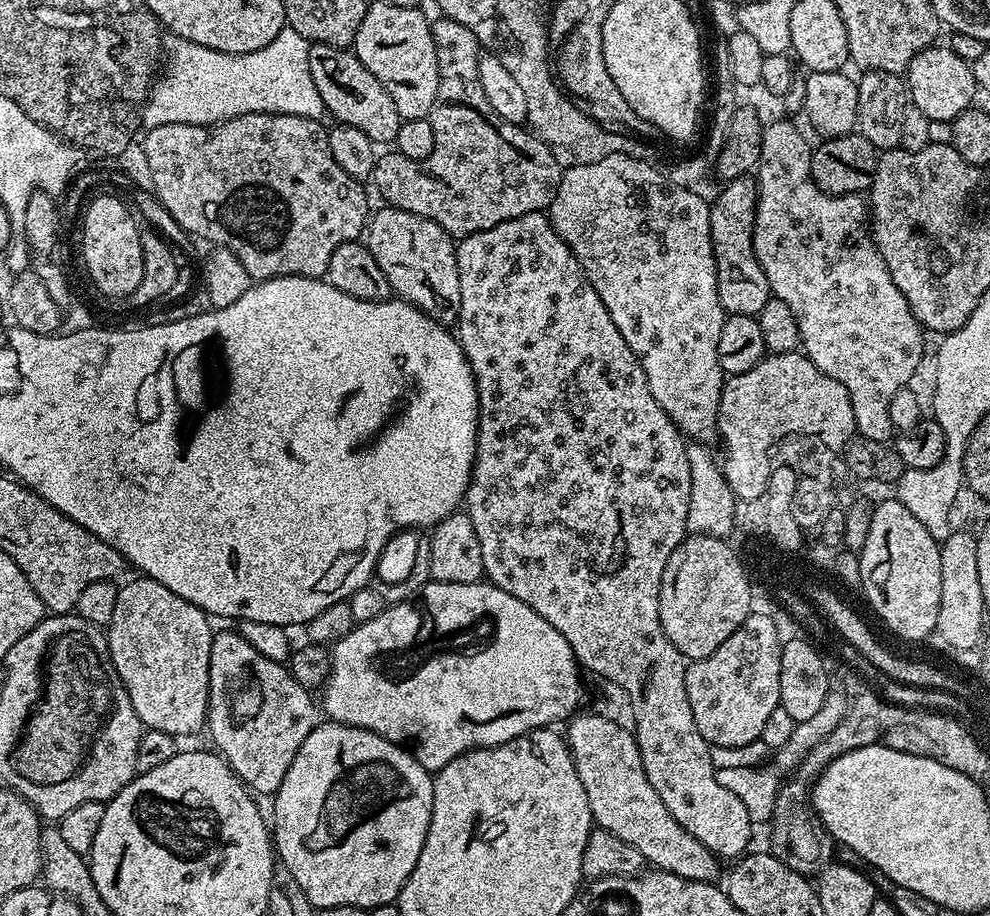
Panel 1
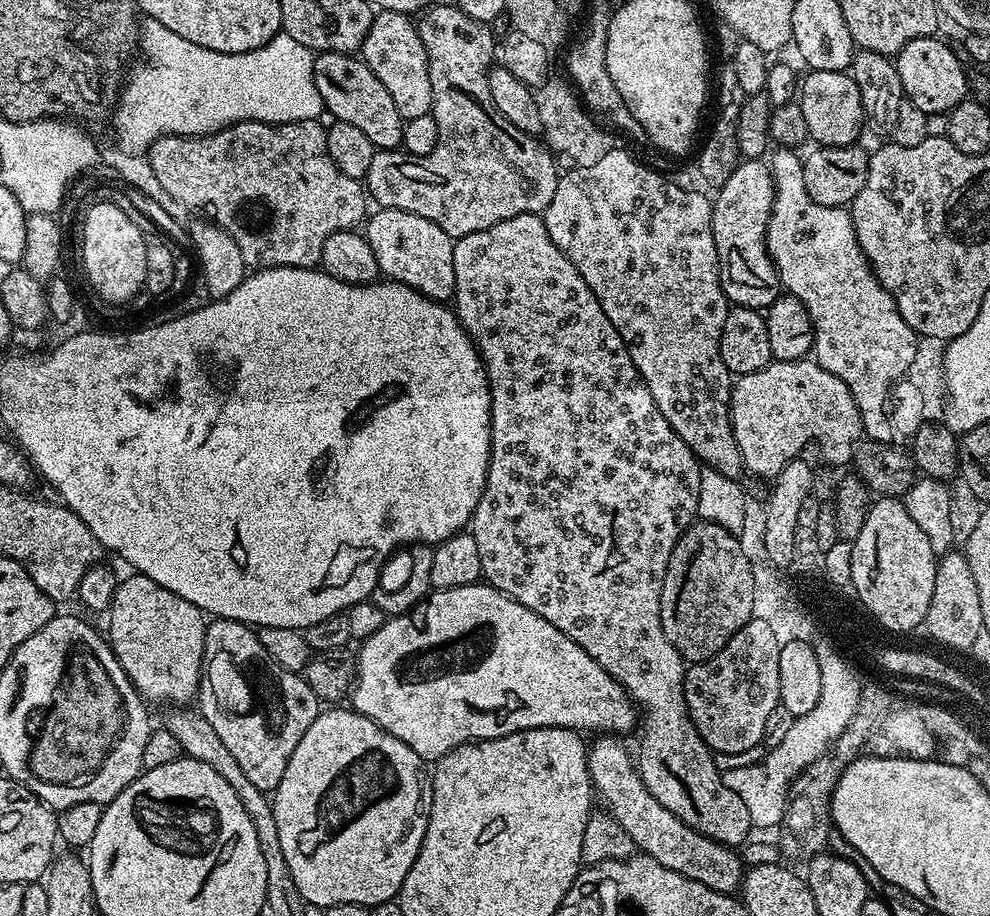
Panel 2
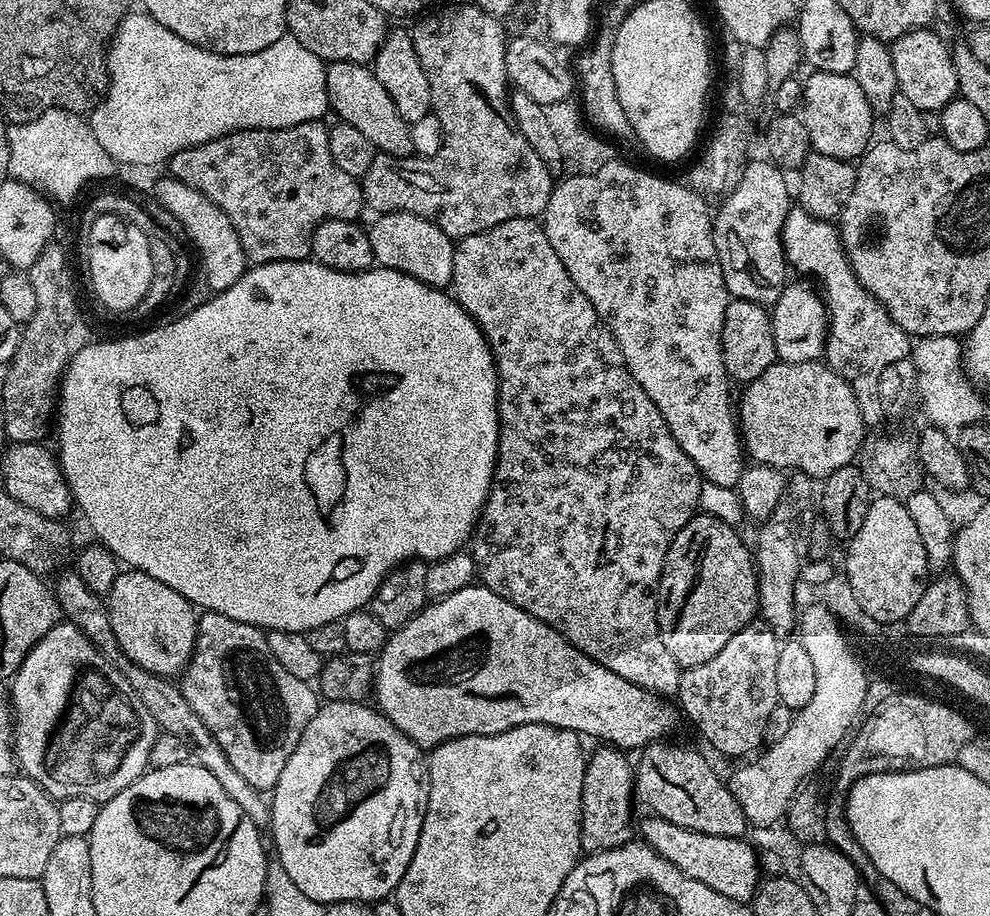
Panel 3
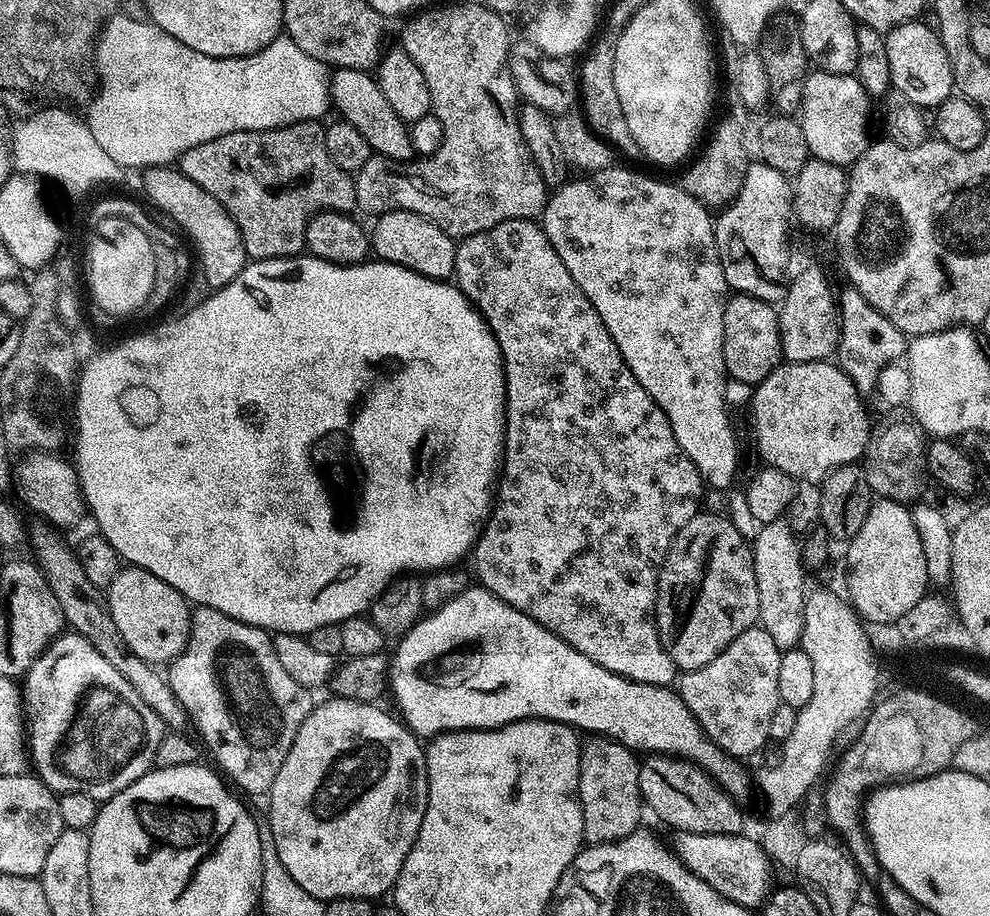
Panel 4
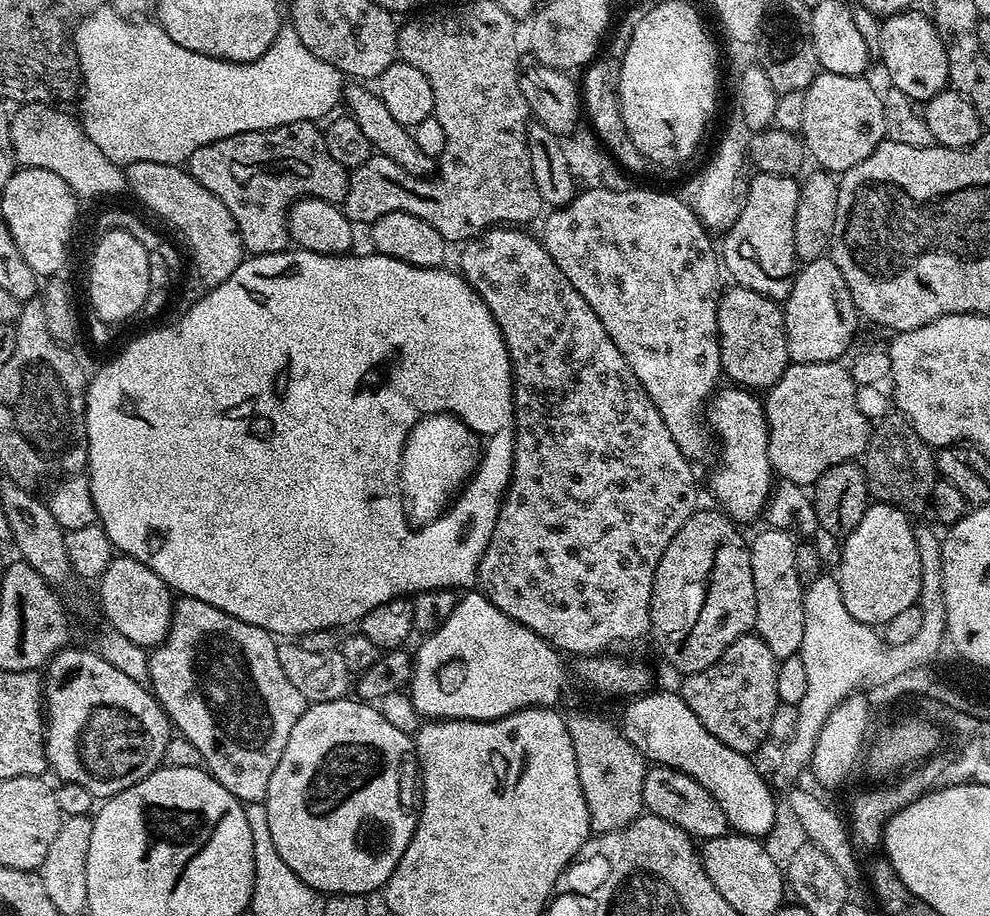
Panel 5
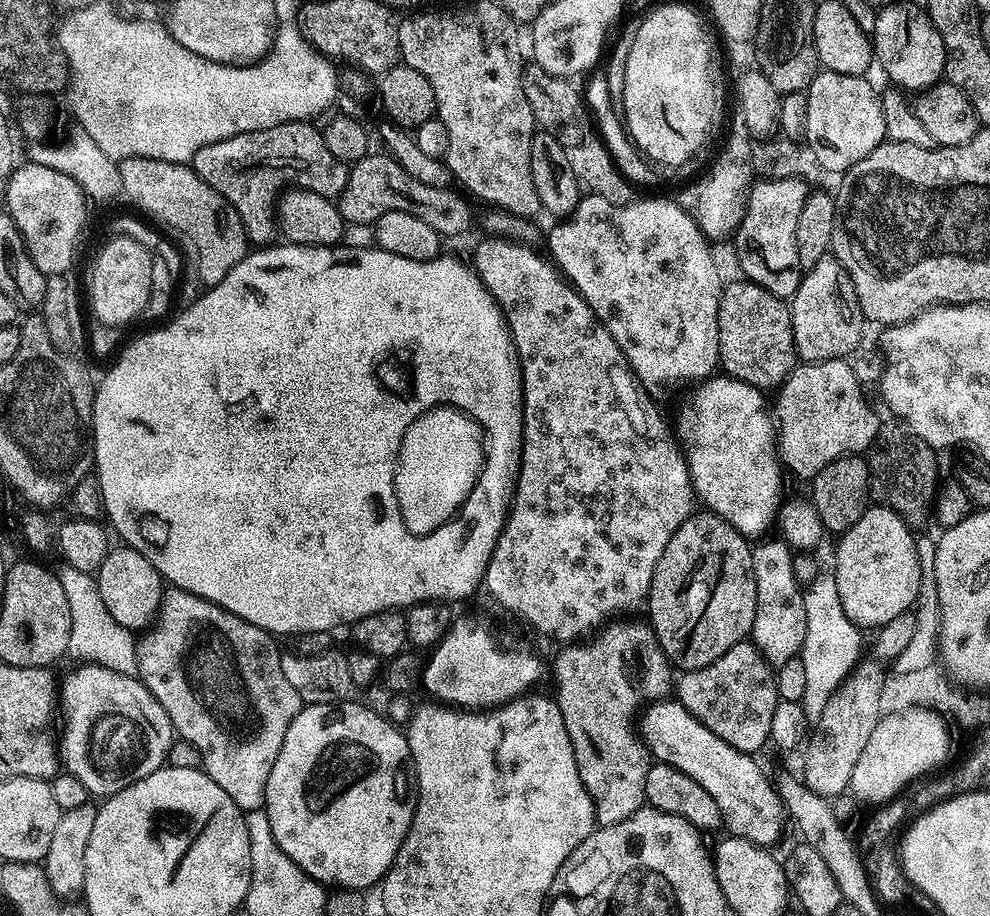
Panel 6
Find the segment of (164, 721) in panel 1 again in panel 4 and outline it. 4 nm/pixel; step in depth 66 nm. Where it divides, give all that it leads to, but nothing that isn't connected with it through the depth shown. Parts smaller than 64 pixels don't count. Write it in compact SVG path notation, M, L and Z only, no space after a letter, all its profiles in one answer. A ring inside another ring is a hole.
M124 566L108 583L106 595L110 618L114 618L118 634L122 634L126 646L134 655L153 666L164 666L176 659L192 629L192 608L189 600L178 594L174 586L162 582L162 578L154 578L154 574L146 570Z

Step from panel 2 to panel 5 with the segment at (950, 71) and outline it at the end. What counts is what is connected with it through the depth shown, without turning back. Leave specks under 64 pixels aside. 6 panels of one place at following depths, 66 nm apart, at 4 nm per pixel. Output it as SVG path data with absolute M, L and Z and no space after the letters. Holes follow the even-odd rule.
M912 11L894 12L883 17L878 60L879 63L884 63L884 68L892 79L889 80L891 87L902 90L902 94L906 94L913 102L923 102L949 87L948 63L942 38L931 19L925 13L923 16L920 12Z

